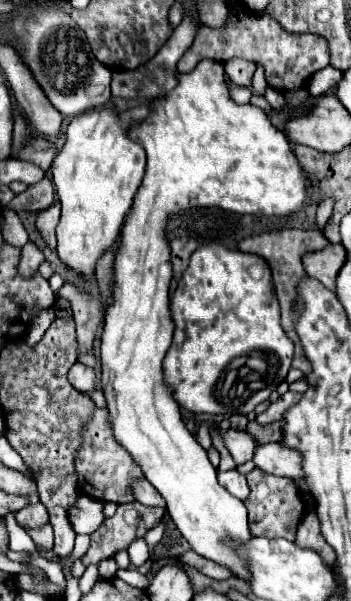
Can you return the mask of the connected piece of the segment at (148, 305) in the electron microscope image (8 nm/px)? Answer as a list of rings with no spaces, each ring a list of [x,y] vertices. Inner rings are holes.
[[[202,60],[198,62],[198,66],[188,72],[188,74],[176,74],[178,78],[178,86],[168,90],[166,94],[160,94],[154,104],[152,104],[152,110],[150,110],[150,116],[132,126],[130,132],[128,132],[128,138],[130,140],[140,140],[140,146],[144,148],[146,152],[146,174],[144,174],[144,180],[134,196],[134,204],[122,224],[122,232],[120,232],[120,248],[116,250],[114,254],[114,294],[112,294],[112,304],[108,306],[108,312],[104,316],[104,330],[102,330],[102,338],[100,338],[100,364],[102,364],[102,392],[104,392],[104,398],[106,398],[106,410],[108,410],[108,418],[110,418],[110,426],[112,426],[112,432],[114,432],[114,438],[120,440],[120,444],[124,444],[124,448],[128,450],[128,454],[132,456],[132,460],[136,460],[136,464],[142,468],[146,480],[158,488],[158,492],[164,496],[166,500],[166,510],[172,518],[172,522],[178,526],[178,530],[182,532],[182,536],[190,542],[192,550],[196,550],[200,556],[204,558],[210,558],[218,564],[224,564],[228,566],[238,578],[246,578],[248,576],[248,568],[246,568],[246,562],[240,560],[236,556],[236,546],[228,544],[228,542],[222,542],[222,540],[240,540],[240,542],[246,542],[250,540],[250,532],[248,532],[248,518],[246,518],[246,506],[234,498],[228,490],[224,490],[218,480],[216,480],[216,468],[210,464],[208,456],[206,456],[206,450],[196,442],[196,438],[188,432],[188,428],[184,426],[182,422],[182,416],[180,416],[180,408],[176,404],[176,400],[172,398],[172,394],[168,392],[168,388],[164,386],[164,374],[162,374],[162,362],[164,362],[164,356],[170,348],[170,342],[172,342],[172,334],[174,334],[174,320],[172,320],[172,312],[170,312],[170,300],[168,300],[168,290],[170,290],[170,280],[172,280],[172,264],[170,264],[170,244],[166,240],[166,226],[168,226],[168,218],[170,214],[174,212],[180,212],[184,208],[210,208],[210,206],[216,206],[216,208],[222,208],[222,210],[228,210],[228,212],[236,212],[236,214],[262,214],[262,216],[286,216],[286,214],[294,214],[302,208],[302,202],[306,200],[306,196],[310,194],[308,190],[308,180],[306,180],[306,174],[304,170],[300,168],[294,152],[290,150],[290,144],[284,136],[284,132],[280,132],[278,128],[272,126],[272,122],[268,120],[268,116],[264,114],[264,110],[252,106],[252,104],[246,104],[246,106],[240,106],[236,104],[232,98],[230,98],[230,88],[224,80],[224,66],[220,62],[214,62],[214,60]]]

